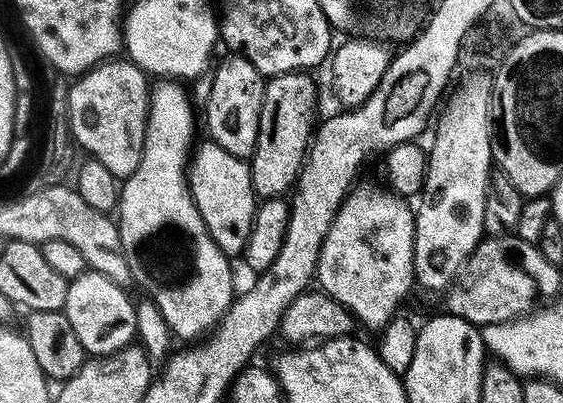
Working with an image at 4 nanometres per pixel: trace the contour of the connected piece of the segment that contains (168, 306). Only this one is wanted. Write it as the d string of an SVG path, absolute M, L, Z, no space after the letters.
M160 79L151 86L152 102L148 108L146 143L138 167L129 177L123 178L118 224L122 251L130 267L132 285L140 288L140 293L157 305L162 319L177 338L180 336L184 343L192 343L219 326L224 312L233 303L234 292L232 293L232 265L228 262L231 261L229 254L222 252L218 243L214 243L188 186L188 167L194 152L194 142L197 140L196 113L192 110L192 101L183 88L187 89L176 79Z

